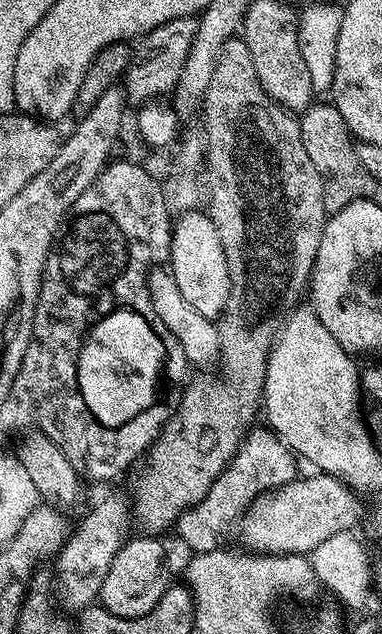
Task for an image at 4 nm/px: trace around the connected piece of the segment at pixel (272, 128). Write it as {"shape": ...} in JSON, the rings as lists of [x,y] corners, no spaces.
{"shape":[[[235,36],[227,40],[220,48],[220,56],[216,60],[216,68],[212,72],[212,80],[206,89],[206,97],[202,99],[200,107],[202,114],[202,126],[204,131],[204,149],[206,160],[204,163],[204,186],[208,191],[208,213],[210,219],[214,221],[216,232],[220,236],[220,244],[224,248],[224,256],[228,264],[230,273],[230,291],[226,307],[222,309],[220,317],[217,319],[218,339],[220,340],[220,366],[226,369],[226,378],[217,378],[214,372],[202,372],[199,378],[191,377],[185,383],[180,397],[174,407],[174,414],[162,426],[158,439],[151,443],[148,453],[145,455],[144,462],[150,467],[139,476],[134,482],[134,498],[132,494],[132,518],[143,526],[145,533],[150,536],[161,535],[161,530],[166,530],[175,525],[178,517],[186,510],[193,508],[204,496],[208,494],[208,488],[218,479],[220,472],[234,458],[234,454],[240,448],[240,444],[246,439],[252,427],[255,425],[254,417],[259,417],[260,407],[263,405],[262,389],[266,379],[266,365],[270,348],[274,345],[276,331],[279,329],[280,320],[285,319],[287,313],[299,305],[298,297],[303,297],[307,289],[310,273],[314,270],[314,261],[320,248],[322,233],[328,221],[328,215],[324,208],[324,184],[320,172],[316,172],[316,164],[312,164],[312,159],[308,156],[308,151],[304,149],[304,140],[300,136],[300,124],[298,118],[289,110],[285,110],[280,104],[276,104],[264,92],[260,80],[256,80],[256,68],[252,65],[252,52],[248,52],[245,41],[241,37]]]}

